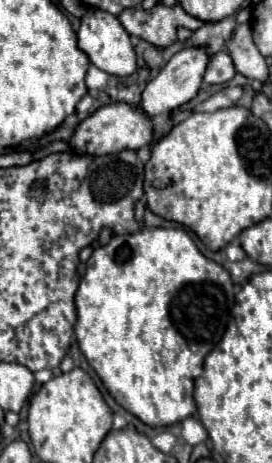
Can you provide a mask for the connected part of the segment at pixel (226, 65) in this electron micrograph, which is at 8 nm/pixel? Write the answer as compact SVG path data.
M217 52L209 58L203 82L205 84L225 84L235 76L235 66L233 60L227 52Z

